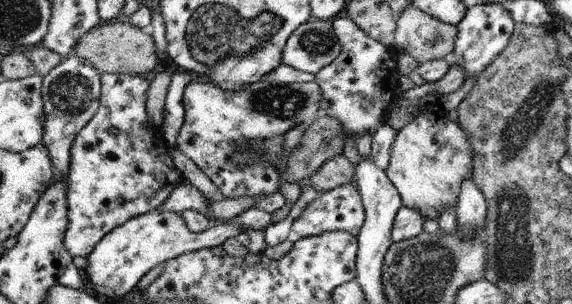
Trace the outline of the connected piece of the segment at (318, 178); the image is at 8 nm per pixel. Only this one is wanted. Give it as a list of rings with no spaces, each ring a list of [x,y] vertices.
[[[338,155],[325,162],[313,175],[312,186],[318,193],[334,190],[352,183],[356,168],[345,155]]]

